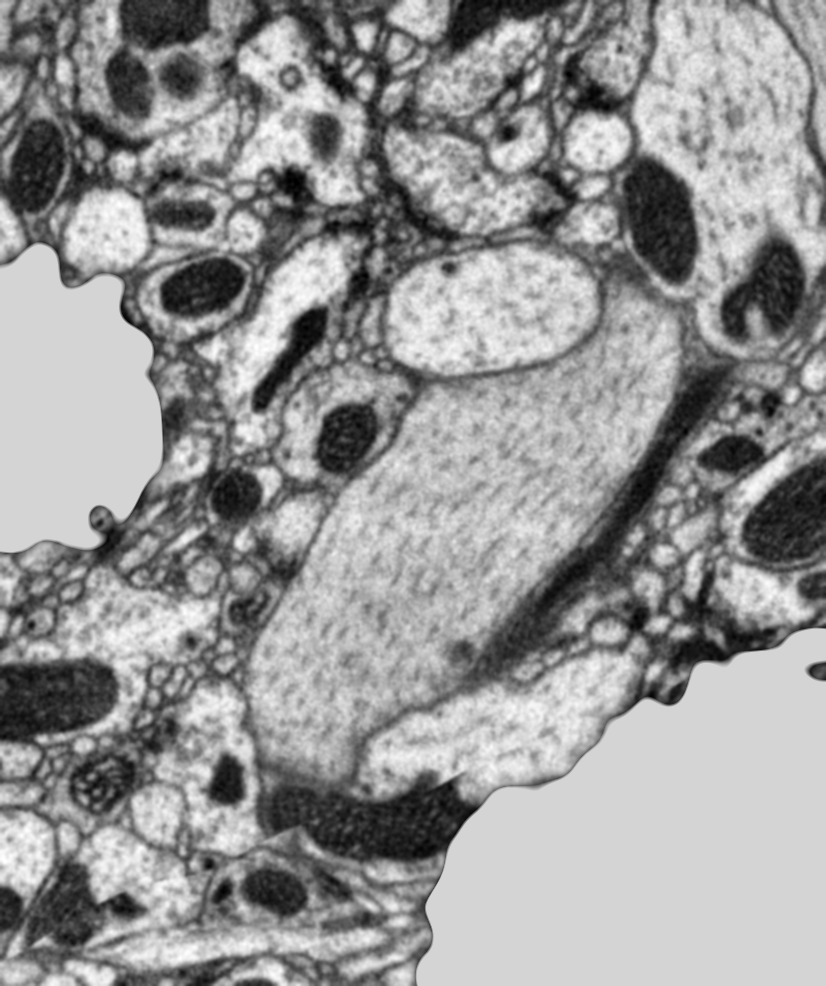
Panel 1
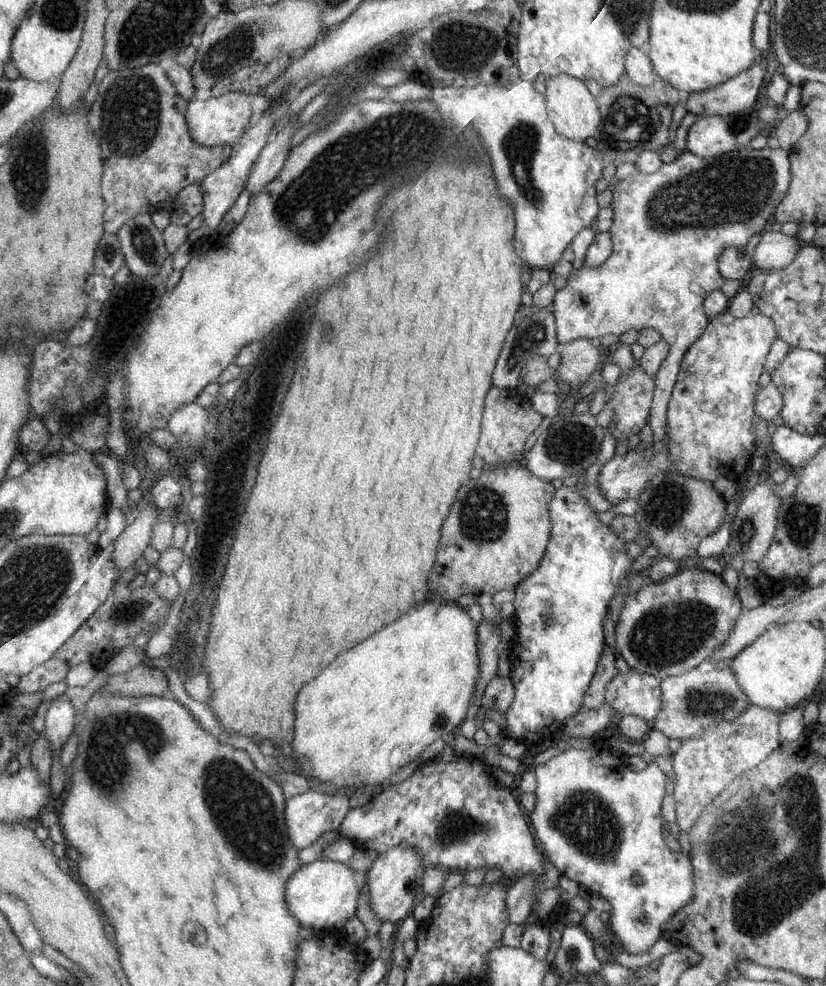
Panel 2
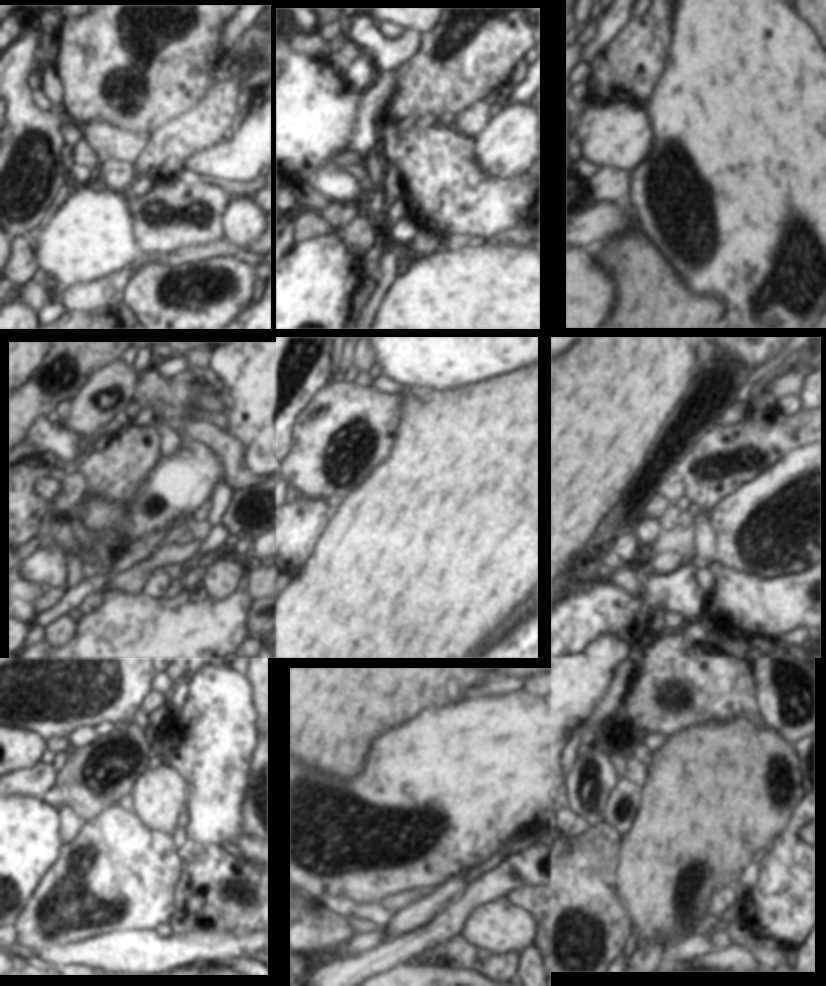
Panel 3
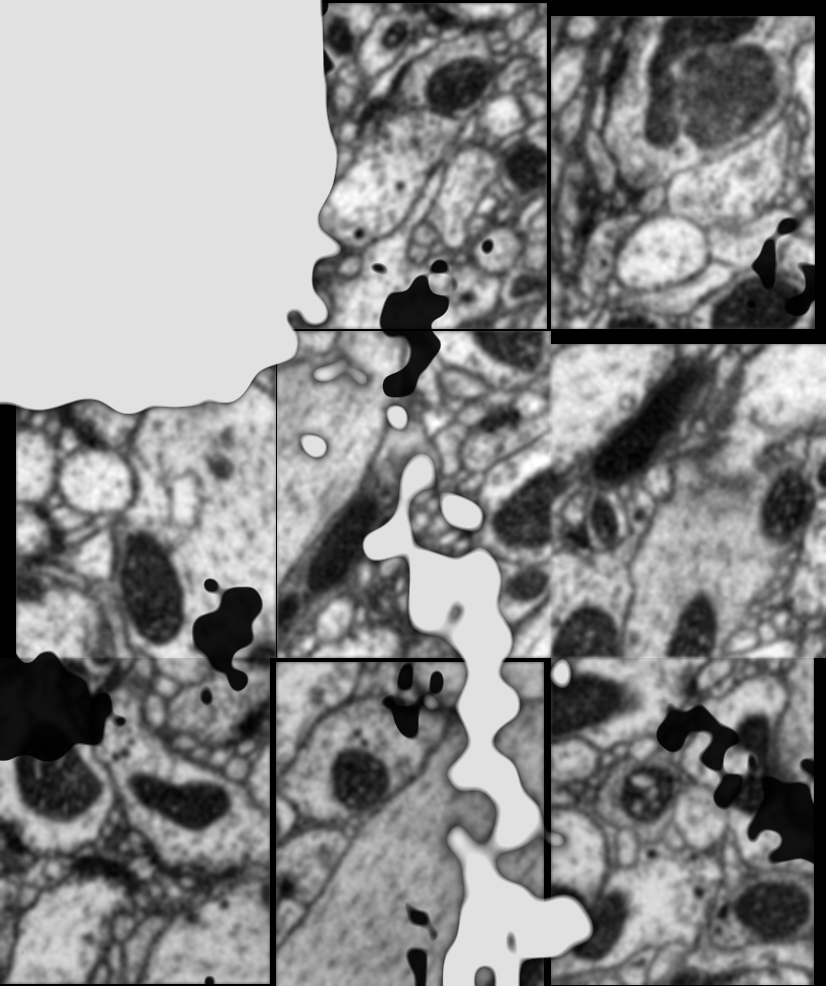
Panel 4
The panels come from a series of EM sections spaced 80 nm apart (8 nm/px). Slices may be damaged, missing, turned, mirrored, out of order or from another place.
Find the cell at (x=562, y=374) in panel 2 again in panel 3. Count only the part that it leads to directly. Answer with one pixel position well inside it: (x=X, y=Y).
(x=222, y=580)

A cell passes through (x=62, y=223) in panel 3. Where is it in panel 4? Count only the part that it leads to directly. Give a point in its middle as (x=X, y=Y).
(x=665, y=250)

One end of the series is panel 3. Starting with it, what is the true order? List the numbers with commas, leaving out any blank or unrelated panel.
3, 1, 2, 4

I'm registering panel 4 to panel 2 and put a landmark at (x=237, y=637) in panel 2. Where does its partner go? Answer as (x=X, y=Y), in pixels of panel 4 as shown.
(x=373, y=409)

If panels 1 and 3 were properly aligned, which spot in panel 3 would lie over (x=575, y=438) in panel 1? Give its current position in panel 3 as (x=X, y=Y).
(x=574, y=447)

